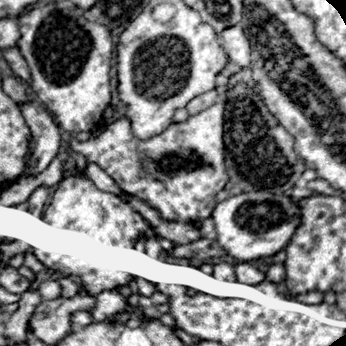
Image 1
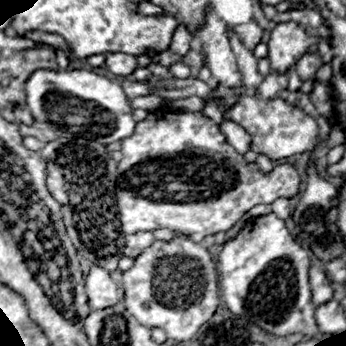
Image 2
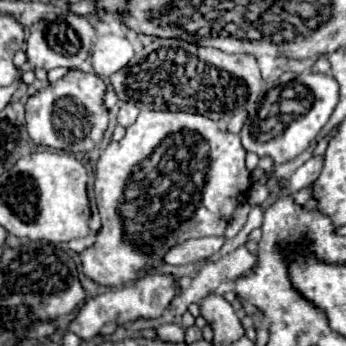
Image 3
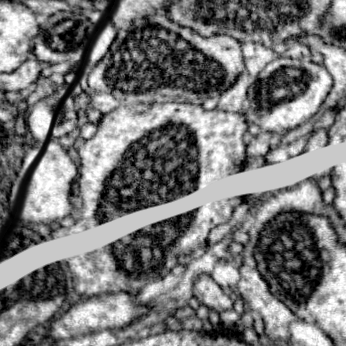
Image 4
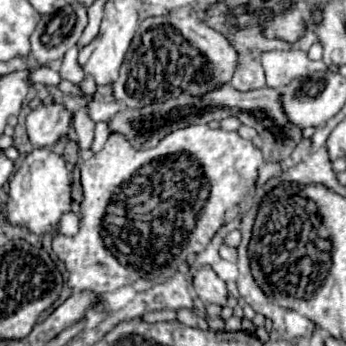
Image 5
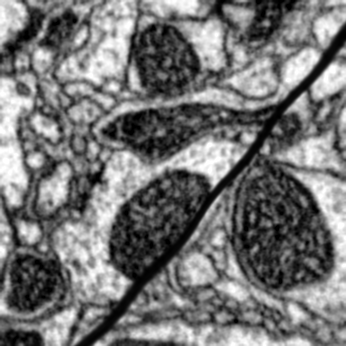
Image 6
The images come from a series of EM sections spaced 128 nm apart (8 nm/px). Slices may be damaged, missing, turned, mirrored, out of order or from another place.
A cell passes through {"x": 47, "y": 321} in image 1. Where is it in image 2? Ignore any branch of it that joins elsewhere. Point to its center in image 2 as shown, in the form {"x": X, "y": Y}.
{"x": 288, "y": 41}

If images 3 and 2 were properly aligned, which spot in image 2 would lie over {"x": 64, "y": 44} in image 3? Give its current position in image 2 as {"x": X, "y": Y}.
{"x": 118, "y": 334}

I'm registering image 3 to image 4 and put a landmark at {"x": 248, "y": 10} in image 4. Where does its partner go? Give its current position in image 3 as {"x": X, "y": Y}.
{"x": 256, "y": 14}

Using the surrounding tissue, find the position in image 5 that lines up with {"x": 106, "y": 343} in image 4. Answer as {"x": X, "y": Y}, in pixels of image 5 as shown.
{"x": 107, "y": 328}

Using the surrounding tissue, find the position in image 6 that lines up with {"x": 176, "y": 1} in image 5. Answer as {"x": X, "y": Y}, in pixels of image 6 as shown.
{"x": 180, "y": 5}

